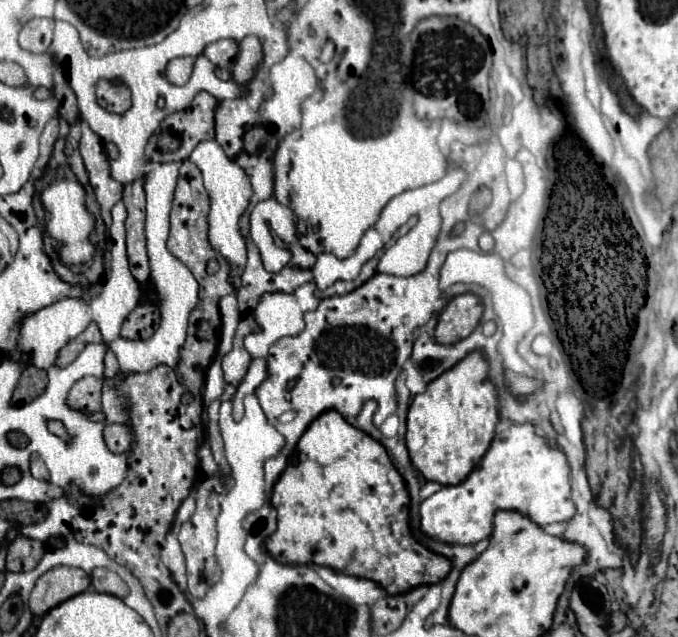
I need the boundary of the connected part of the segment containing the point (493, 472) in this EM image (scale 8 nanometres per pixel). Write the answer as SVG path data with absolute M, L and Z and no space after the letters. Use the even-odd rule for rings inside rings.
M499 423L487 453L471 475L459 485L441 487L441 491L421 503L421 531L443 543L473 545L491 535L491 519L499 509L517 511L539 527L569 521L575 515L567 459L563 451L551 449L547 441L535 433L531 423Z

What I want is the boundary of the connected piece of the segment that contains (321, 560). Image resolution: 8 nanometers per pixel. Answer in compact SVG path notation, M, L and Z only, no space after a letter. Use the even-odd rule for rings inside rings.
M333 409L331 411L325 411L323 415L319 415L307 427L307 431L303 433L303 437L299 439L295 451L287 459L287 469L283 471L283 475L277 479L277 483L273 487L271 505L277 509L277 529L275 529L275 533L271 533L265 539L265 549L279 563L287 563L287 565L319 565L319 567L329 567L329 569L335 569L335 571L343 571L345 575L353 575L353 577L361 577L361 579L369 579L369 581L377 583L381 589L385 589L387 595L407 593L407 591L411 591L411 587L419 587L419 585L435 585L435 583L441 583L447 577L447 573L451 571L451 563L445 557L441 557L437 553L431 553L429 549L425 549L423 545L419 545L413 539L413 535L409 531L409 515L407 515L409 493L407 493L407 487L405 487L403 477L397 473L397 469L393 467L391 459L387 457L385 447L377 439L373 439L371 435L367 435L365 431L349 425Z

